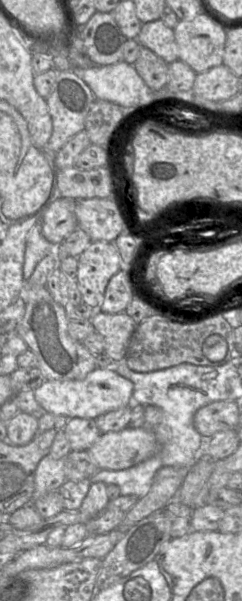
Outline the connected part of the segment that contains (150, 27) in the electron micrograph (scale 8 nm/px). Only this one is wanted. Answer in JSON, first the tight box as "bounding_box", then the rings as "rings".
{"bounding_box":[137,19,178,64],"rings":[[[161,19],[142,24],[137,40],[141,47],[151,50],[168,64],[178,60],[174,31]]]}

